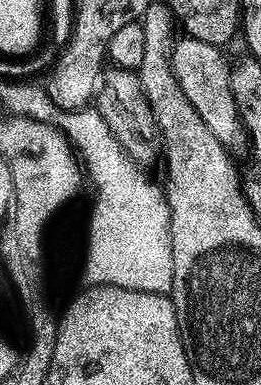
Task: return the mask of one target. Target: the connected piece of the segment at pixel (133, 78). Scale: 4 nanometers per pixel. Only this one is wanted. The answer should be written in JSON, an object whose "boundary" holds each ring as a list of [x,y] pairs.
{"boundary":[[[113,65],[104,72],[95,96],[96,110],[100,111],[103,121],[107,121],[109,132],[119,141],[121,148],[126,151],[130,159],[138,164],[158,162],[159,132],[157,122],[151,113],[151,105],[145,96],[141,78],[136,70]]]}

